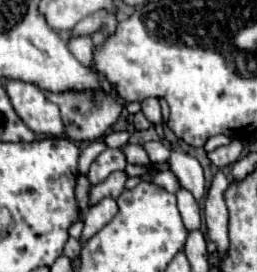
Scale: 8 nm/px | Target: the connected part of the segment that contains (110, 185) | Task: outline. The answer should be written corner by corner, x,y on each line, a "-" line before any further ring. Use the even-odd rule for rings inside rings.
119,171
119,173
111,173
111,177
107,177
107,181
99,183
99,185
93,185
91,187
91,203
97,203
101,201
103,197
111,197
111,199
117,199
123,189
125,189
125,183
127,183
127,173
125,171

